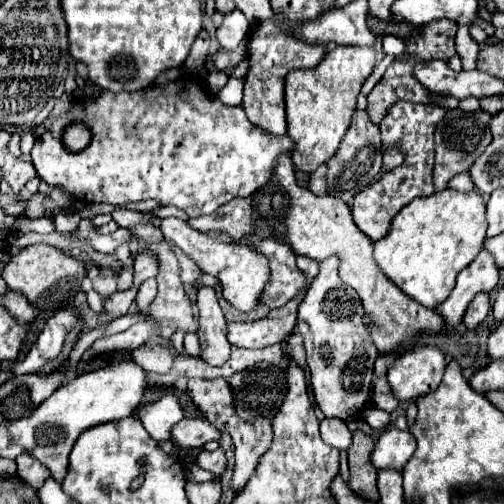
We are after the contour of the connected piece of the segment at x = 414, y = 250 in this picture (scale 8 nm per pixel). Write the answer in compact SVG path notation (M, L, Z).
M452 189L420 197L402 207L390 221L388 233L372 243L376 265L408 297L434 309L456 283L456 275L468 267L482 249L486 237L486 205L478 191L460 193Z

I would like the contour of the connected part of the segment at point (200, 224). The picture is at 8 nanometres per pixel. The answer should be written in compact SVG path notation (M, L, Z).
M254 195L252 197L236 197L228 203L224 203L216 213L206 215L206 217L196 217L196 219L188 219L188 225L192 229L198 229L202 233L218 229L228 233L234 241L240 241L246 233L250 233L252 225L254 225Z

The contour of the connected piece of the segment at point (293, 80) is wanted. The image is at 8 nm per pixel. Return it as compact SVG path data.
M336 47L314 69L296 69L286 75L286 119L288 135L296 141L296 153L292 153L296 169L310 173L338 151L356 111L356 97L374 65L372 47Z

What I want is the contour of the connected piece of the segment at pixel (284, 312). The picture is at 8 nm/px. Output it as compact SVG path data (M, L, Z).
M304 293L288 301L288 305L270 311L264 319L248 321L248 323L230 323L228 341L234 347L246 347L246 349L260 349L286 341L294 331L296 309L302 297Z

